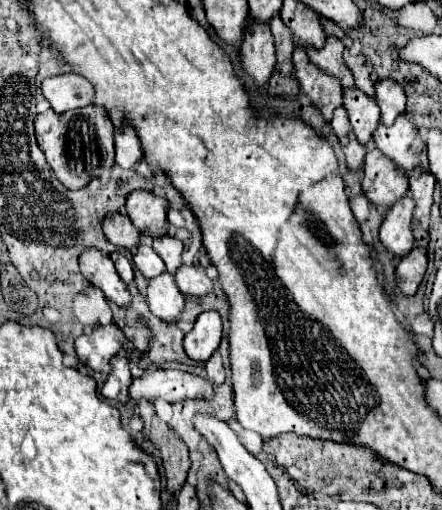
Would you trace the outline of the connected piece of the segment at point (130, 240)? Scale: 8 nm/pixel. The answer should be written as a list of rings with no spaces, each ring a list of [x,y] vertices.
[[[110,213],[104,217],[104,233],[110,243],[128,251],[136,251],[136,247],[140,245],[140,231],[122,213]]]

